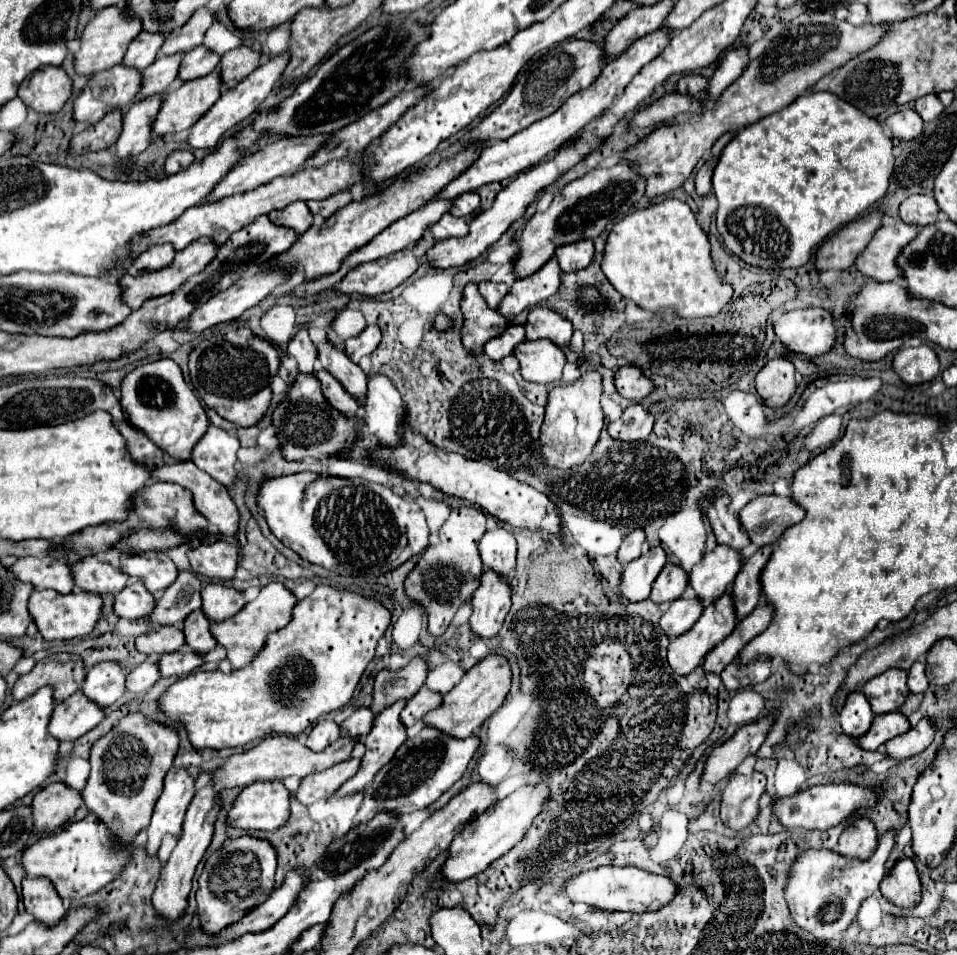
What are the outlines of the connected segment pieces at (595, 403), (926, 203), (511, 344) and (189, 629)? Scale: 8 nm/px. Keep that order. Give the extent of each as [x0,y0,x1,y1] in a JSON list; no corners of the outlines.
[[540,372,604,470],[900,196,940,226],[484,324,524,362],[184,610,216,656]]

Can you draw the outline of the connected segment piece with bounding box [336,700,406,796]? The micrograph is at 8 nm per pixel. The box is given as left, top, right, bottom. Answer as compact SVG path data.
M400 700L398 704L392 704L390 708L378 714L370 734L364 738L366 754L360 762L358 772L336 790L336 796L364 792L364 788L374 780L380 768L386 766L394 758L396 750L406 740L406 728L402 728L402 722L400 722L400 712L404 704L406 702Z

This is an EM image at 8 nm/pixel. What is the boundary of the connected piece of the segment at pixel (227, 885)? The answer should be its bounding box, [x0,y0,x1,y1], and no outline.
[198,836,276,936]

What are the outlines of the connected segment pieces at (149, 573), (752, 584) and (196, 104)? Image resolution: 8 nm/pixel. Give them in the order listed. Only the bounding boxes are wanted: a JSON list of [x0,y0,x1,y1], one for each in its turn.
[[120,552,178,596],[732,546,772,622],[152,72,220,136]]

